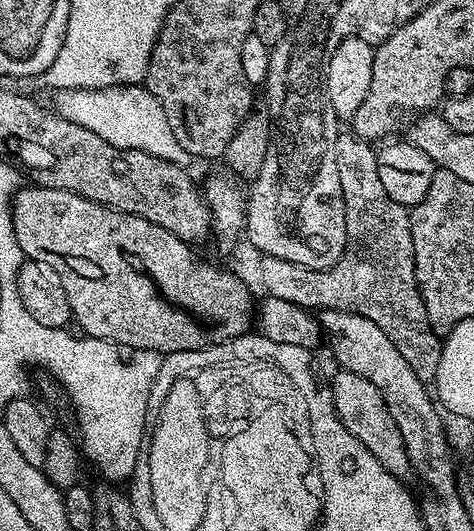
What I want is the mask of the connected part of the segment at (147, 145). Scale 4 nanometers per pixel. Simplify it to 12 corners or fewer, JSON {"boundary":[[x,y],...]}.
{"boundary":[[146,86],[54,92],[109,145],[190,168]]}

